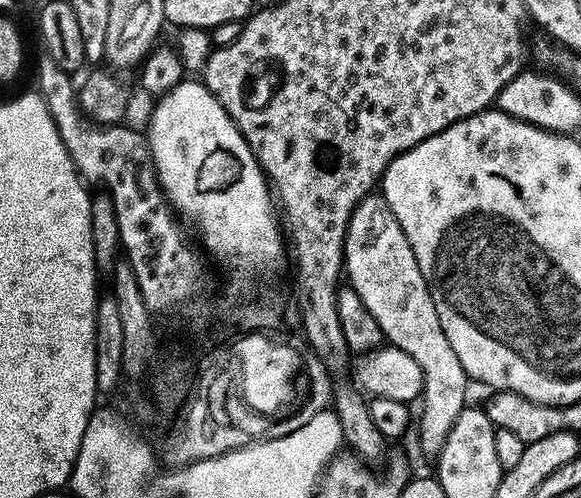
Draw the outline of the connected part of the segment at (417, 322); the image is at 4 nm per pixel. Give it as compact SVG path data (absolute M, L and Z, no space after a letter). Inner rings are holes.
M373 192L362 199L352 213L344 245L344 261L347 281L381 326L385 339L393 347L409 353L425 374L420 450L432 460L439 459L442 448L446 448L446 440L450 440L450 432L454 432L454 424L458 424L458 416L462 416L469 405L470 379L450 340L446 340L446 332L442 332L438 308L426 284L426 276L422 276L422 268L418 268L414 248L410 248L410 240L406 240L398 216L394 216L388 201L379 193Z

